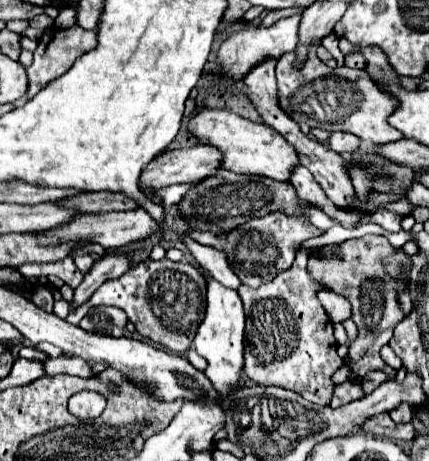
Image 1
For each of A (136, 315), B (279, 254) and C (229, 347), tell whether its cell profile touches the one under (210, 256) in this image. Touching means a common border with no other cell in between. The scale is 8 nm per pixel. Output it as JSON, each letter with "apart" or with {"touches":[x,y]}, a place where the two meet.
{"A":{"touches":[202,269]},"B":{"touches":[217,250]},"C":{"touches":[221,283]}}

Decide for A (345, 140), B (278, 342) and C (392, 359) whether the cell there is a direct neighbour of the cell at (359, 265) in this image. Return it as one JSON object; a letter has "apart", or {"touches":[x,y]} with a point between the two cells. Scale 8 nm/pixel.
{"A":"apart","B":{"touches":[311,273]},"C":{"touches":[384,360]}}

